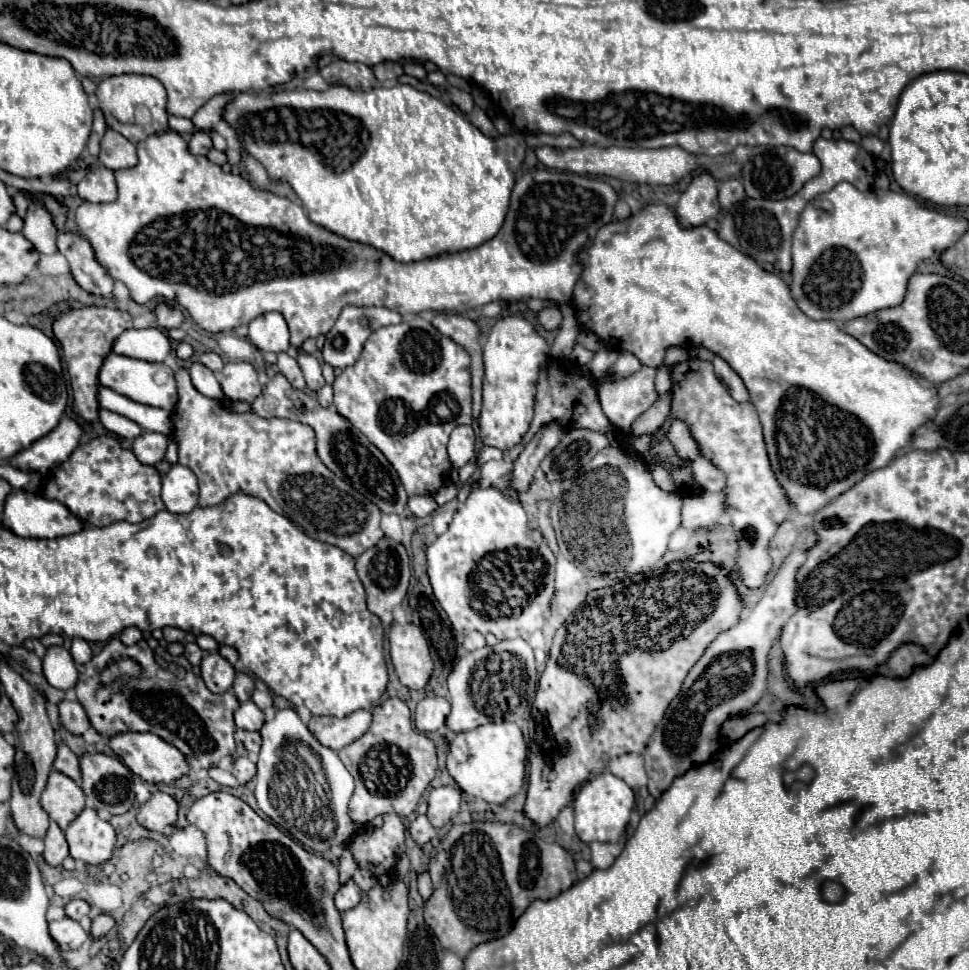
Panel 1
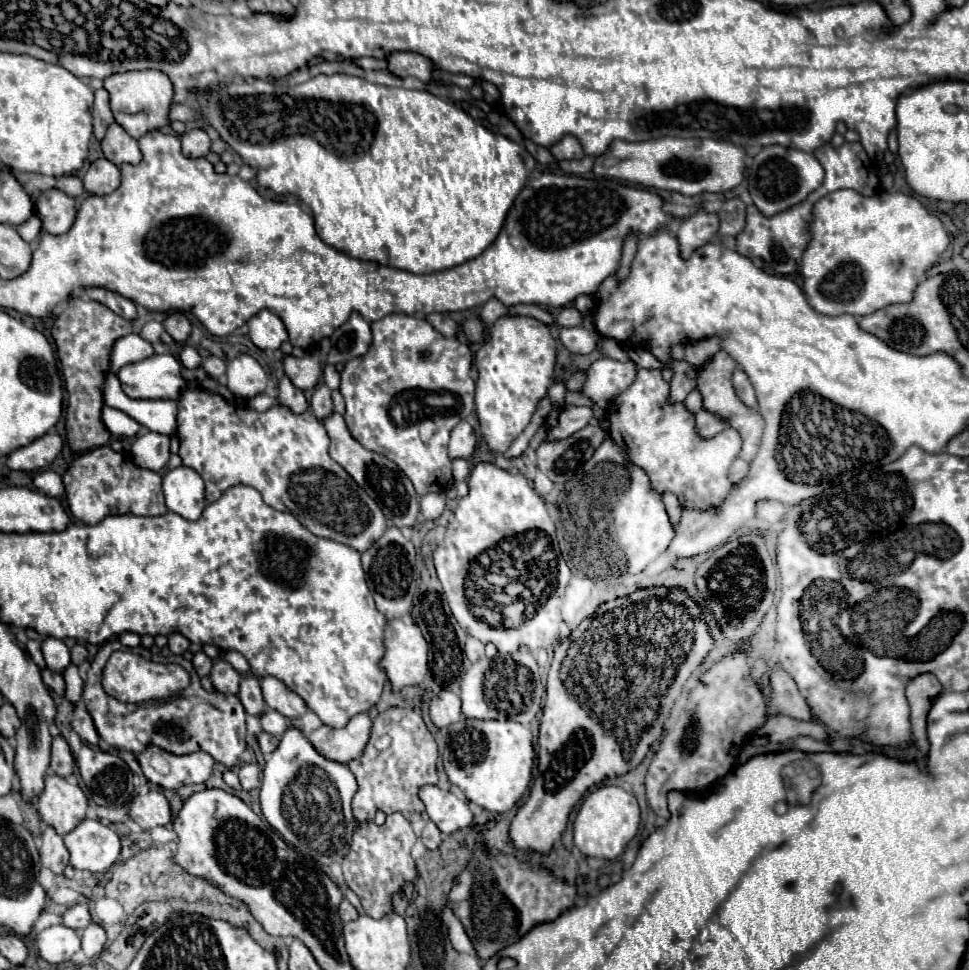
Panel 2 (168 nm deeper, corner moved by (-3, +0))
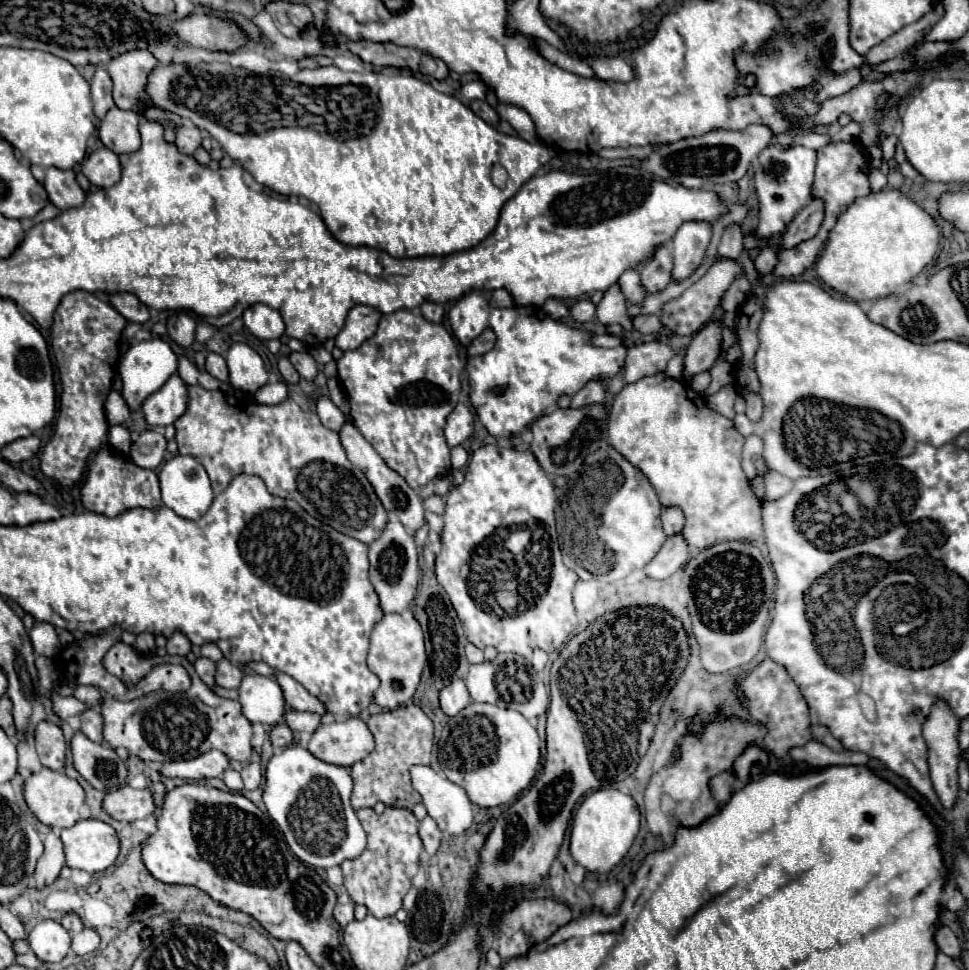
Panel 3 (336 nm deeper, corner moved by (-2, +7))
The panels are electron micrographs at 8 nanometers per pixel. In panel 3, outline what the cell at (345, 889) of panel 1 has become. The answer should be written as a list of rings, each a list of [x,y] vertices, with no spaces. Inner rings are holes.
[[[337,904],[333,916],[341,926],[347,926],[353,920],[353,904]]]

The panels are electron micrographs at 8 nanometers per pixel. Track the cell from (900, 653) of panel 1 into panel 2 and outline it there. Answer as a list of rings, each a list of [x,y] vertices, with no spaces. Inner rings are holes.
[[[920,675],[916,679],[910,681],[908,689],[906,689],[906,697],[910,703],[910,723],[912,723],[912,733],[916,739],[916,745],[920,747],[920,751],[924,753],[924,757],[928,755],[928,737],[926,737],[926,719],[928,719],[928,711],[932,707],[932,701],[942,693],[942,685],[938,683],[938,679],[934,675]]]

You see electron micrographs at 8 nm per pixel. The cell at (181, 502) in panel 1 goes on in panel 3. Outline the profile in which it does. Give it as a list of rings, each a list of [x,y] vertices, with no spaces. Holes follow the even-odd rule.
[[[177,454],[171,460],[167,460],[159,472],[159,482],[161,482],[161,496],[163,496],[165,506],[169,506],[181,518],[197,520],[209,510],[213,502],[213,490],[209,484],[209,476],[205,468],[193,456]]]

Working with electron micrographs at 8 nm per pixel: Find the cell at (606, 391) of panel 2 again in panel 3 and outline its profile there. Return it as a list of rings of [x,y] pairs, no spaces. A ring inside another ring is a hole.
[[[471,292],[459,299],[449,312],[449,322],[456,340],[467,347],[473,338],[478,337],[487,326],[493,328],[497,342],[491,352],[483,356],[467,358],[467,374],[469,374],[469,398],[479,416],[479,422],[487,428],[487,432],[495,438],[509,438],[527,428],[535,418],[541,418],[543,412],[555,408],[557,398],[561,394],[575,396],[589,380],[607,382],[615,378],[623,370],[625,362],[625,346],[617,348],[595,348],[589,344],[591,334],[585,330],[569,328],[545,314],[543,308],[537,306],[513,306],[513,308],[493,308],[489,306],[487,294]]]

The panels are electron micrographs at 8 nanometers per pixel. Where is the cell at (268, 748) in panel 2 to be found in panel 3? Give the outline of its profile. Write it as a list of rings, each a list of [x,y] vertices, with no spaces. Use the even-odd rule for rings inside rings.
[[[277,724],[277,728],[271,728],[269,740],[271,740],[273,748],[283,748],[293,742],[293,732],[289,730],[287,724]]]

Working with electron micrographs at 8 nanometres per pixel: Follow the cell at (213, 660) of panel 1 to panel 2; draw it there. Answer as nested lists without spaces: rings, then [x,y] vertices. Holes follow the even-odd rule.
[[[216,659],[214,667],[212,667],[212,673],[210,673],[210,679],[212,679],[218,693],[236,695],[242,675],[226,659]]]

